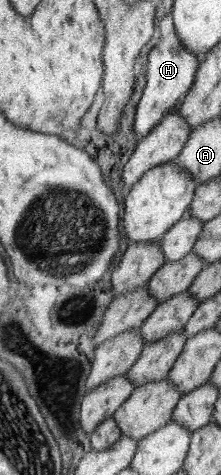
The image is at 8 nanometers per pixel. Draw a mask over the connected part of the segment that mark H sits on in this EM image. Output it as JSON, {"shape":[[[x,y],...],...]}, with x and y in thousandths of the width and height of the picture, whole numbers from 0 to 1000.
{"shape":[[[796,63],[765,69],[738,86],[719,86],[683,103],[656,158],[661,179],[643,208],[620,221],[602,259],[629,297],[674,286],[674,280],[724,261],[778,227],[819,221],[819,213],[851,200],[887,173],[910,128],[900,118],[824,93]]]}

